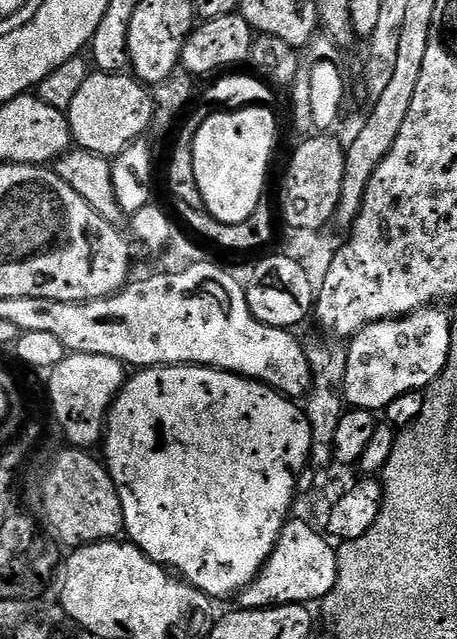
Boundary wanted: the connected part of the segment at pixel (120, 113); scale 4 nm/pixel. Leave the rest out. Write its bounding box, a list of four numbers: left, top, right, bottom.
[66,73,155,160]

